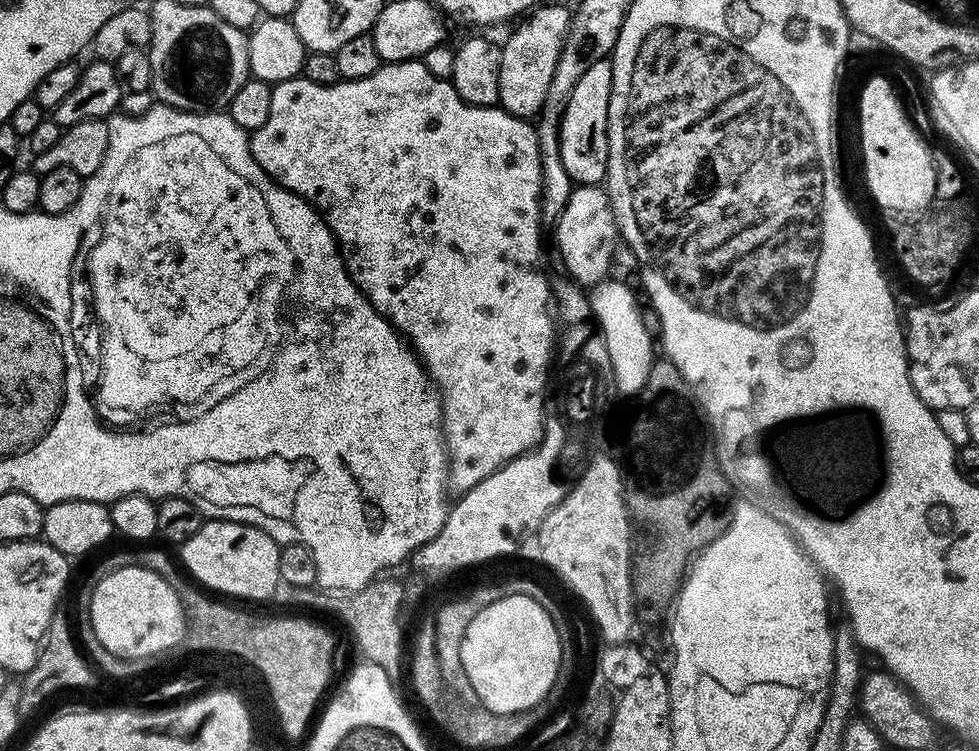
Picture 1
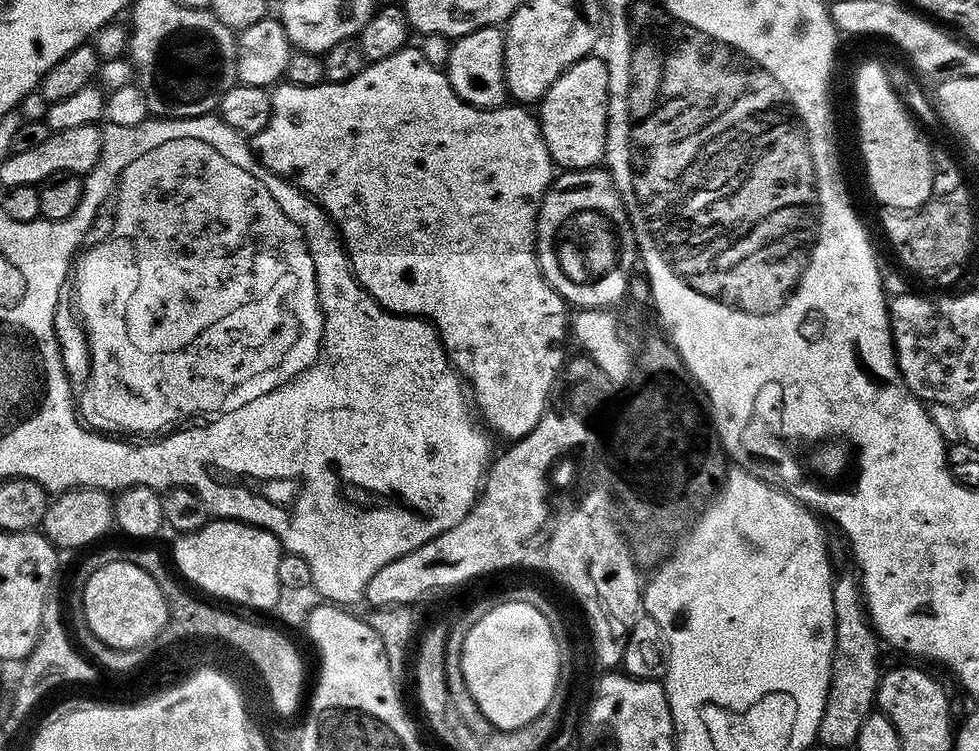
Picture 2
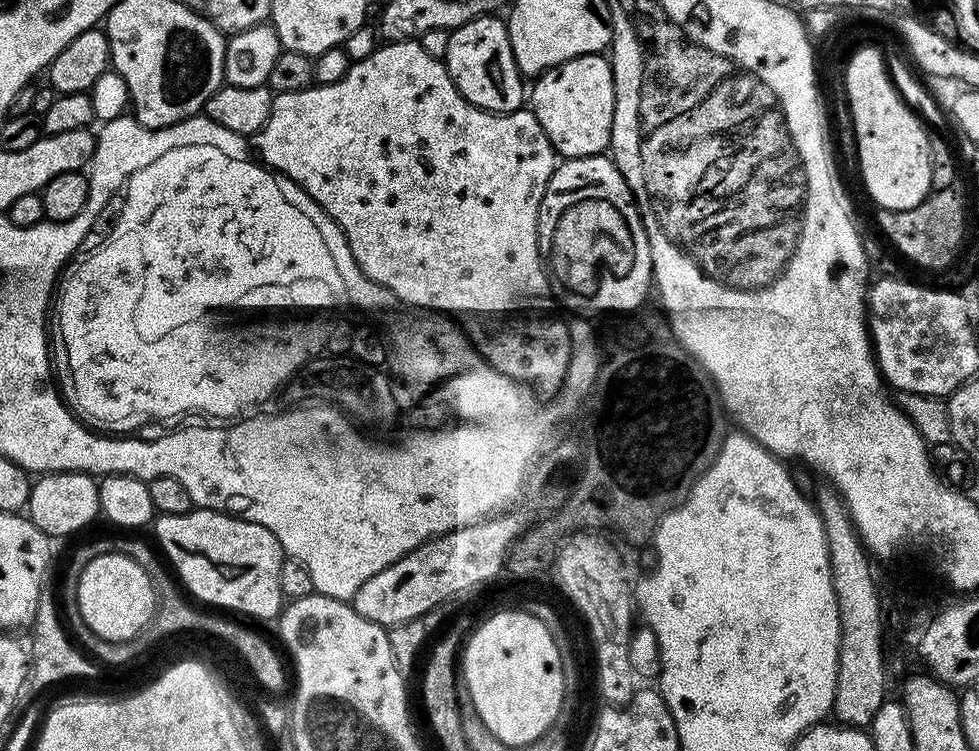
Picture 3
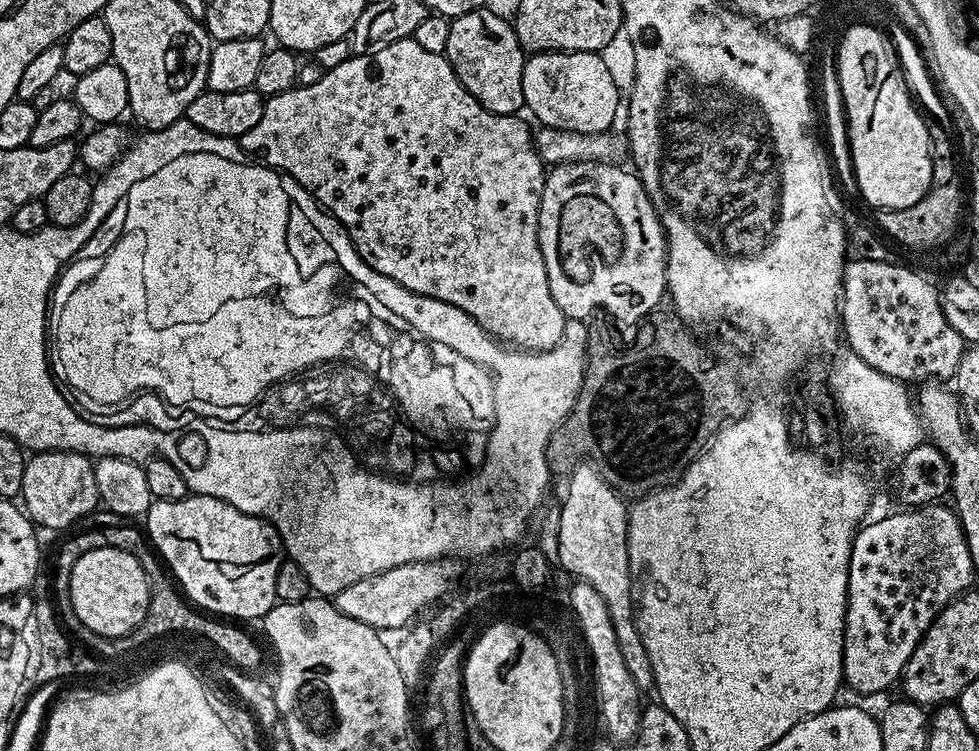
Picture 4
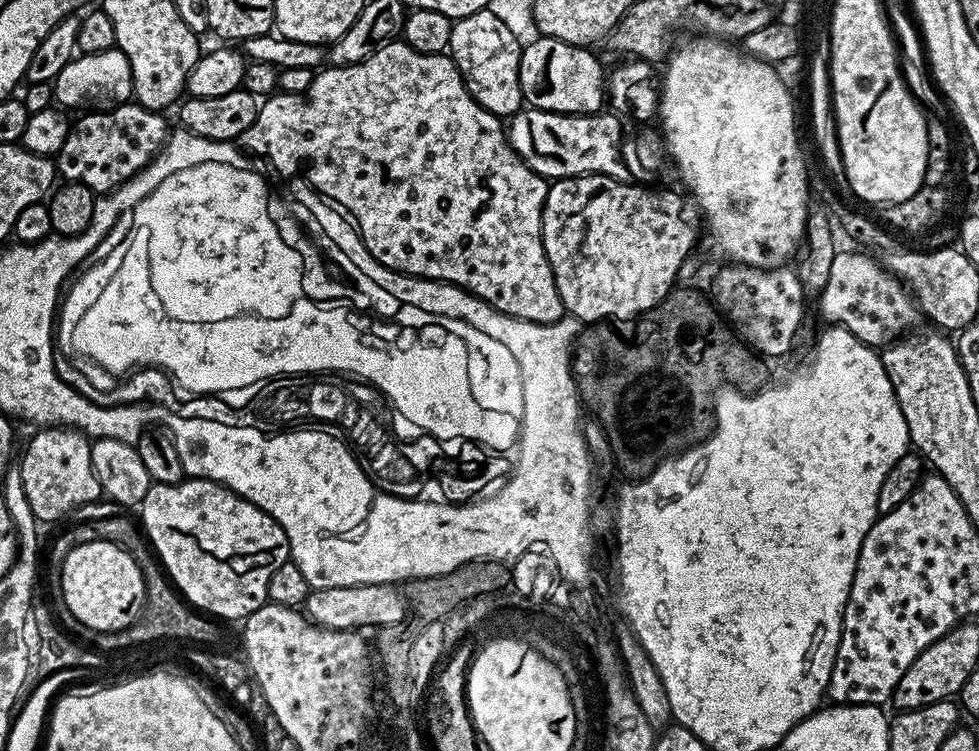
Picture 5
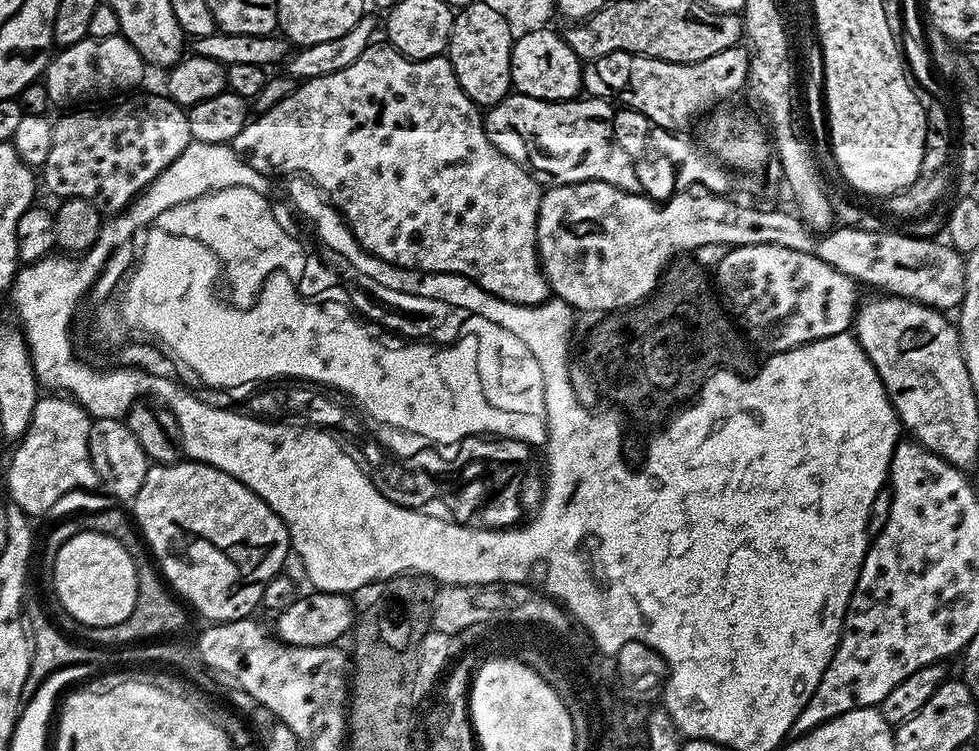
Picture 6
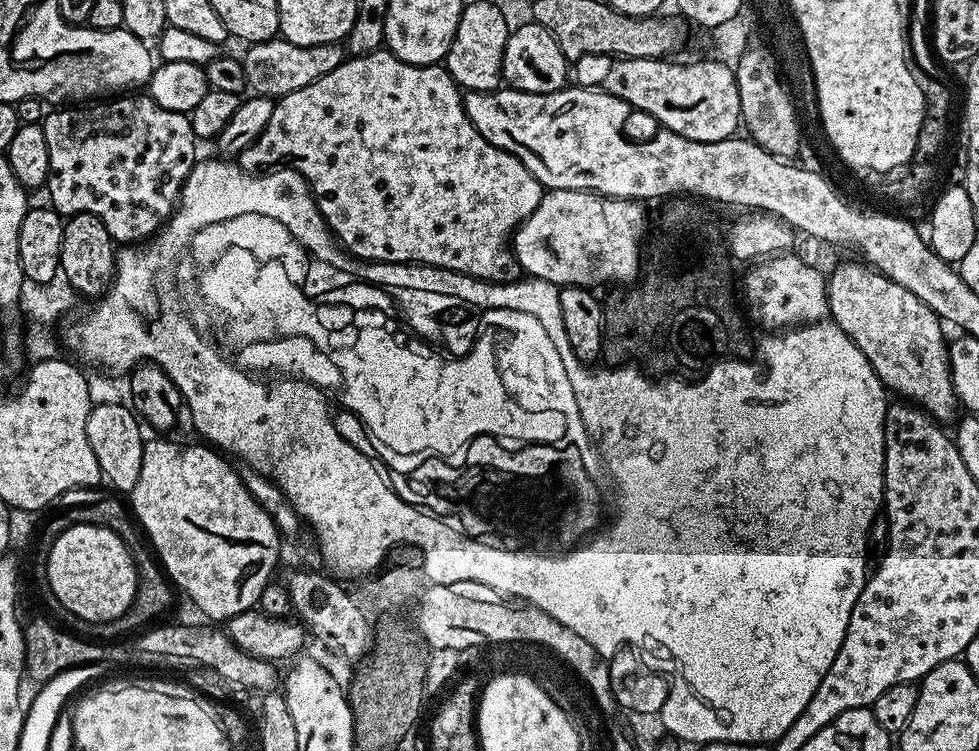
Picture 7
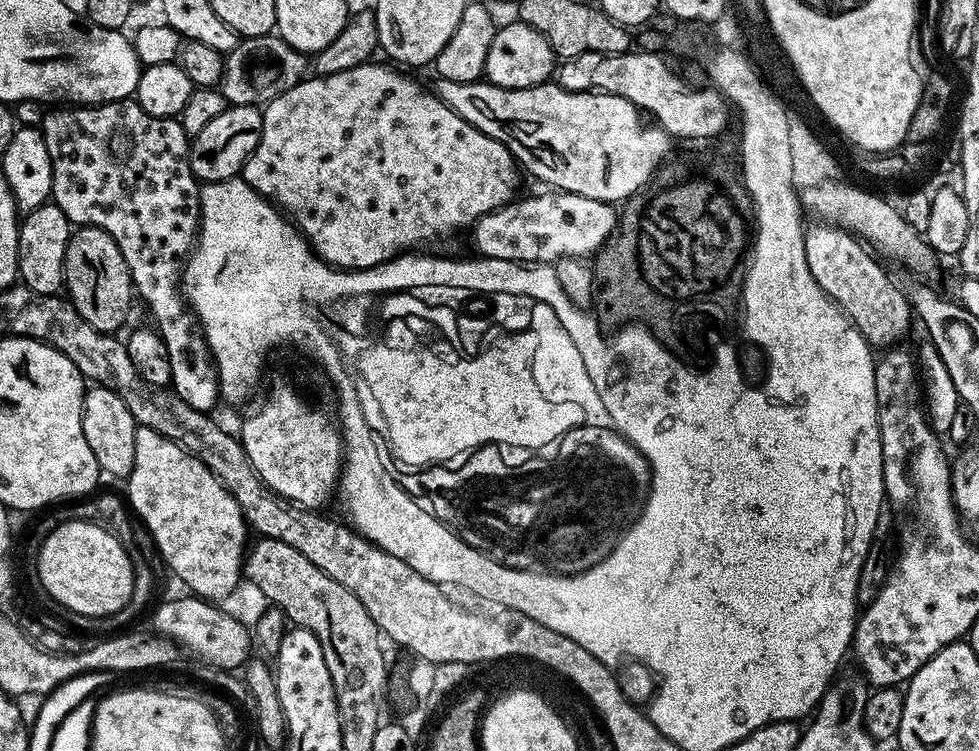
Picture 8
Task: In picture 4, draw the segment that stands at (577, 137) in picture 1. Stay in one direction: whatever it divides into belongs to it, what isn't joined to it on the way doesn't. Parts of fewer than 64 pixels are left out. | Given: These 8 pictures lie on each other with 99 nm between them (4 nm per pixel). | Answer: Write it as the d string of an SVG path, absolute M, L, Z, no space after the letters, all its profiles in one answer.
M537 52L529 55L524 62L522 70L522 94L524 95L524 108L532 111L541 121L539 122L545 128L557 128L558 130L570 130L578 134L598 134L599 132L609 131L616 120L616 111L622 108L622 92L616 85L616 80L612 77L612 72L608 69L608 64L603 60L600 52Z

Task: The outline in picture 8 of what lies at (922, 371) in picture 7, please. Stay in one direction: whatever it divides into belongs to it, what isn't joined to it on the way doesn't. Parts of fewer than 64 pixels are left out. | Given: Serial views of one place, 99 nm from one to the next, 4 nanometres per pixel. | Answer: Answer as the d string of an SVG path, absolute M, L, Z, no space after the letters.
M816 222L814 224L816 225L813 228L809 227L804 234L806 262L810 266L810 274L814 274L814 282L818 282L818 286L822 286L822 290L827 296L848 315L853 326L862 333L873 349L884 350L889 346L899 345L896 343L907 334L912 320L914 324L914 313L905 289L903 287L900 289L888 277L887 270L867 252L869 249L855 235L840 226L833 226L831 223Z

